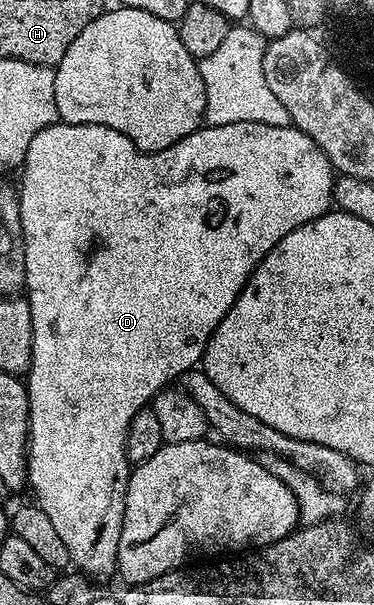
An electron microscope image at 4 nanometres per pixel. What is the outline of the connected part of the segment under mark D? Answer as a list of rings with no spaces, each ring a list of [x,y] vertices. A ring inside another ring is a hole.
[[[58,122],[39,130],[35,138],[31,138],[31,146],[27,146],[25,163],[19,169],[21,175],[21,184],[19,183],[19,195],[21,198],[21,229],[25,239],[25,254],[27,257],[27,267],[25,269],[25,286],[24,291],[27,293],[27,299],[31,306],[31,326],[34,334],[31,338],[31,362],[27,373],[27,387],[29,390],[29,434],[27,437],[27,484],[37,497],[35,503],[37,507],[51,518],[56,532],[63,537],[63,542],[67,542],[69,559],[84,575],[90,578],[97,576],[113,576],[117,570],[117,555],[119,554],[119,534],[123,534],[123,514],[125,513],[125,491],[129,485],[129,473],[131,465],[129,456],[125,453],[127,446],[127,434],[135,414],[143,410],[152,401],[153,397],[163,388],[168,388],[174,382],[180,381],[181,375],[190,372],[192,368],[198,367],[202,363],[205,347],[219,322],[231,310],[235,298],[243,290],[245,283],[249,281],[249,276],[259,266],[259,262],[271,249],[281,241],[284,236],[291,234],[299,226],[319,218],[323,213],[330,211],[333,204],[333,181],[335,179],[335,169],[327,154],[319,150],[319,146],[310,136],[303,134],[303,130],[292,126],[267,126],[267,122],[227,122],[227,126],[215,126],[214,124],[202,126],[196,132],[187,134],[175,146],[171,146],[162,152],[141,152],[133,145],[131,138],[119,134],[119,130],[111,130],[107,126],[95,126],[94,124],[66,124]]]

